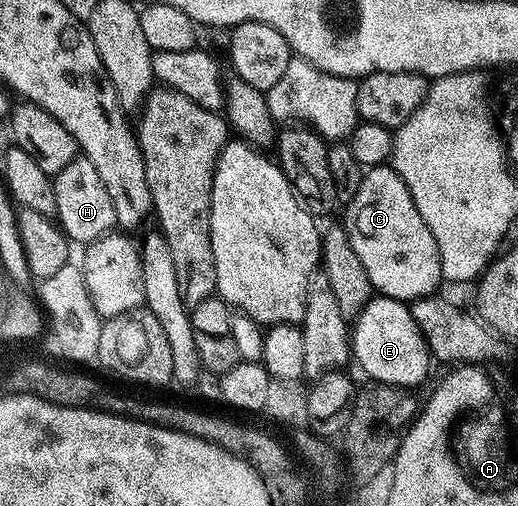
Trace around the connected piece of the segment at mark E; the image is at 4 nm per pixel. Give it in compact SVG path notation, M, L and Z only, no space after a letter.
M377 294L371 296L361 312L353 318L348 339L353 363L358 363L372 379L379 380L379 385L382 386L417 386L425 378L430 364L432 365L431 354L410 314L410 309L401 300Z

